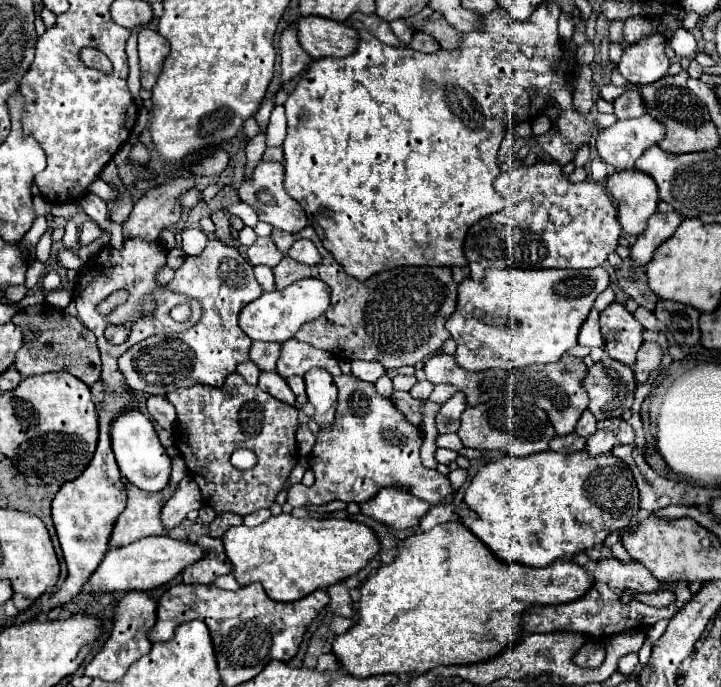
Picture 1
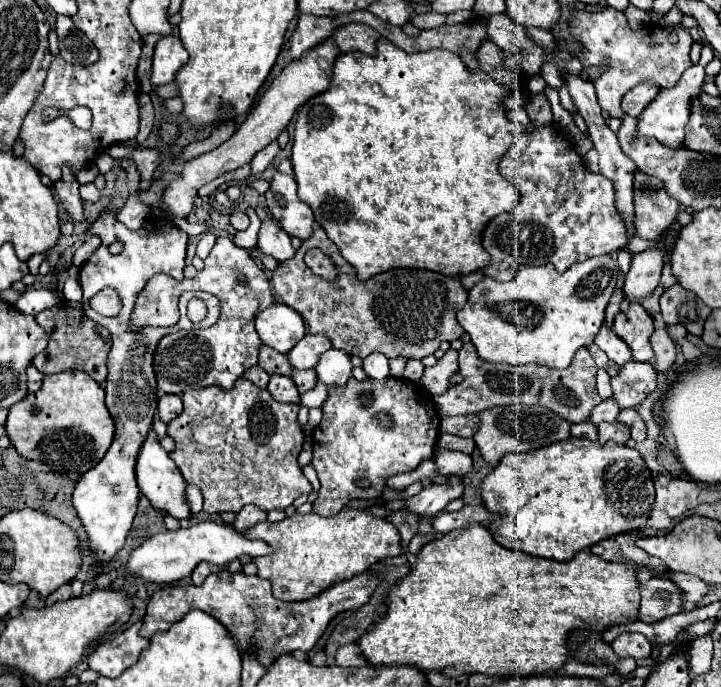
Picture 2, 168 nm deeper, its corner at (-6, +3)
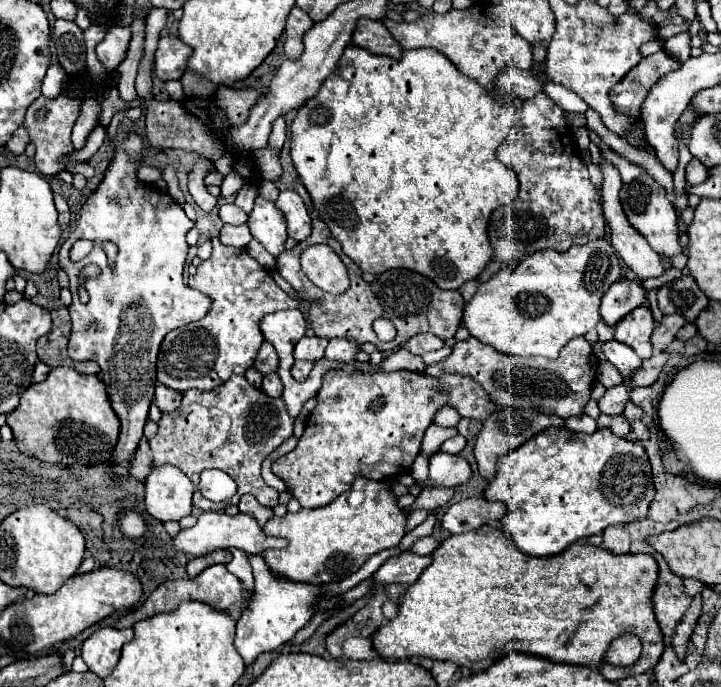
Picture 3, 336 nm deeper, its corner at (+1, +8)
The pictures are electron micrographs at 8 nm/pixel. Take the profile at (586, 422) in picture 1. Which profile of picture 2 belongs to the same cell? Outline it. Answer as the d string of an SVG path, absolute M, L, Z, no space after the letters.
M608 398L608 400L600 402L600 404L592 410L590 422L592 422L594 426L598 426L600 422L614 422L616 416L618 416L618 412L620 412L618 404L616 404L612 398Z

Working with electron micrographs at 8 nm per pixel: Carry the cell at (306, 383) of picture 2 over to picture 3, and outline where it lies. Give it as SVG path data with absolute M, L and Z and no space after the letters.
M295 361L291 373L293 373L293 377L295 377L297 381L305 381L305 379L309 377L311 369L313 369L313 363L311 363L311 361Z

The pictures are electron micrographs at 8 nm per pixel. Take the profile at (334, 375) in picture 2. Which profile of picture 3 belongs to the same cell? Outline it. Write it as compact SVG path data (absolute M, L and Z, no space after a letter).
M343 337L331 339L325 349L325 357L337 359L337 361L351 361L357 353L359 353L359 343L351 339L343 339Z

